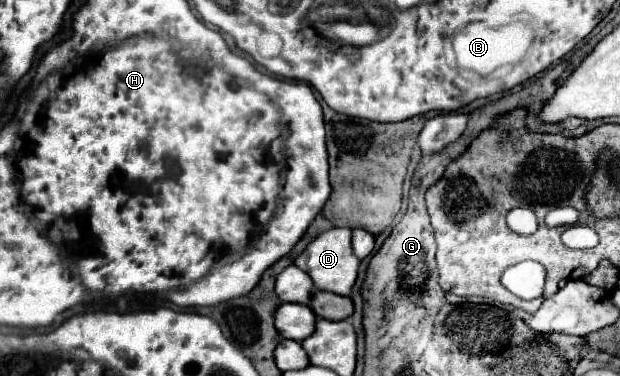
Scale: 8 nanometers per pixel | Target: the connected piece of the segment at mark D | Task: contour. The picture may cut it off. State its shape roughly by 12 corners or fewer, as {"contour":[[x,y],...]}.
{"contour":[[351,229],[321,233],[295,265],[317,289],[351,295]]}

